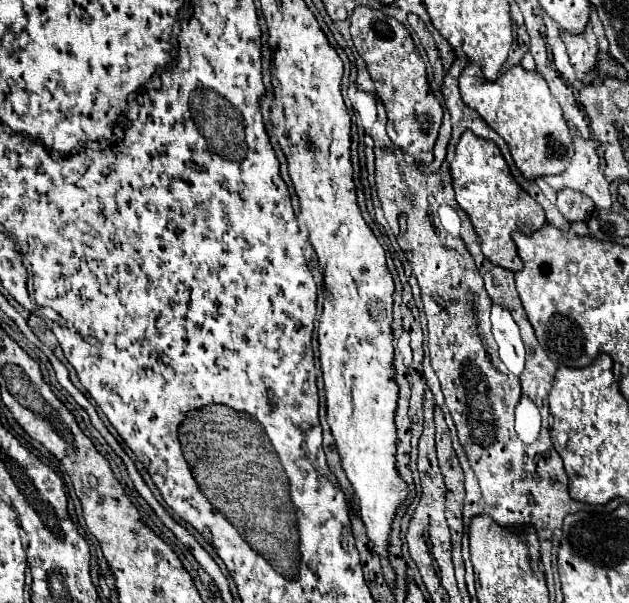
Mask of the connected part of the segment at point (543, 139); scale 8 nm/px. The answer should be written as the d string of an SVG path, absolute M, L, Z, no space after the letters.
M471 63L463 69L463 73L459 77L459 89L461 89L461 97L463 97L465 105L475 109L487 121L487 125L505 139L505 143L509 145L509 151L515 159L515 165L519 167L523 177L533 181L537 177L563 173L569 167L569 163L573 159L573 141L569 137L569 129L567 129L567 123L561 115L559 103L549 93L547 81L537 71L525 71L521 65L515 65L509 71L505 71L499 79L489 81L483 77L481 67Z

